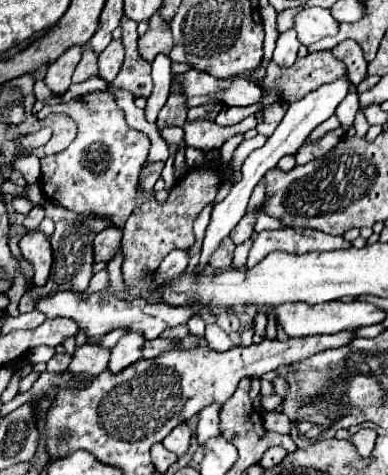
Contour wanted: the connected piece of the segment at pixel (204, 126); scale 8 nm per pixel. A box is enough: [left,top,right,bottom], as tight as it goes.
[182,114,258,152]

